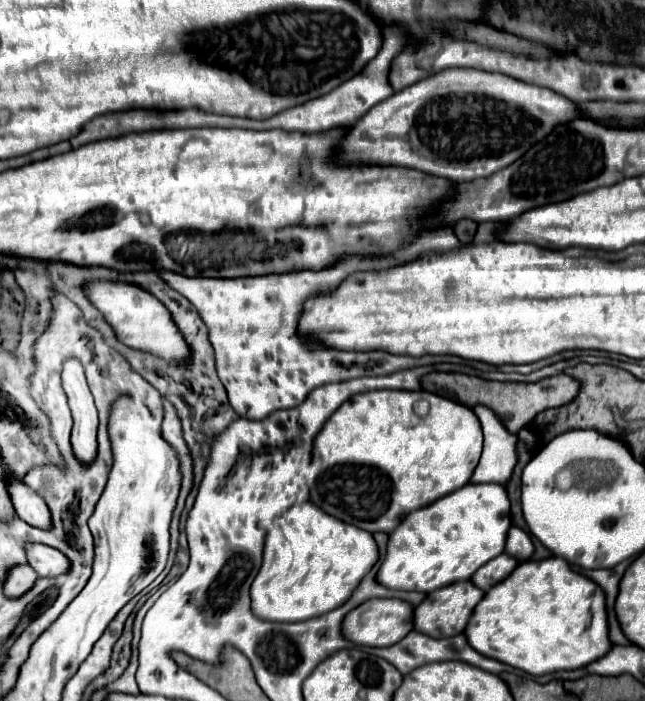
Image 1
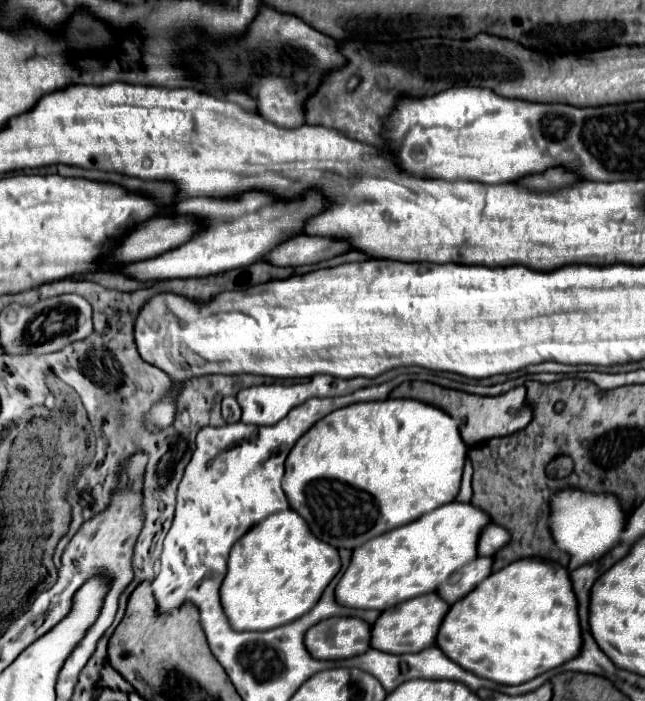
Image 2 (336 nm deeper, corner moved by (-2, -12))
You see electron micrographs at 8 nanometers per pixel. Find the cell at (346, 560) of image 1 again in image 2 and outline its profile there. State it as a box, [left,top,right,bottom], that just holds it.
[221,510,339,630]

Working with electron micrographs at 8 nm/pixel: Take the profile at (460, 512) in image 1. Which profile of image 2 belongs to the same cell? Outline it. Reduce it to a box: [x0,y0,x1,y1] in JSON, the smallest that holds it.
[335,500,491,610]

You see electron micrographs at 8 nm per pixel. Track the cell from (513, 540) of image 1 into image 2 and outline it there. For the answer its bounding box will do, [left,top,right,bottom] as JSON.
[479,524,511,556]

